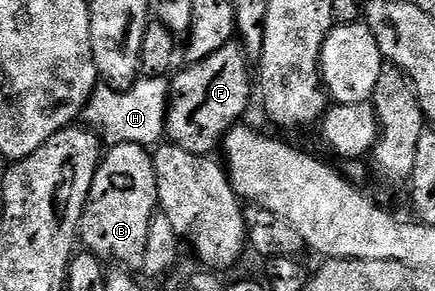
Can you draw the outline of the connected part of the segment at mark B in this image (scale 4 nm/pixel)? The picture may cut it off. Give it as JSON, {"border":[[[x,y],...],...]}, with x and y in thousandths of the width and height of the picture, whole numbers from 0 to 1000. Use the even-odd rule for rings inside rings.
{"border":[[[257,498],[237,529],[202,694],[184,756],[182,838],[241,904],[278,897],[278,914],[329,914],[336,828],[345,821],[345,766],[368,701],[363,601],[349,526],[329,498]],[[248,515],[251,526],[248,526]]]}

